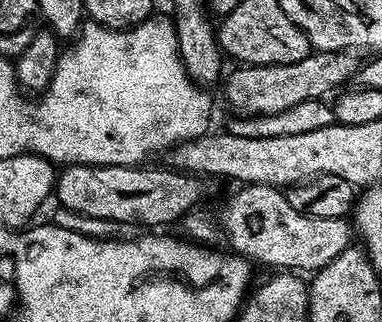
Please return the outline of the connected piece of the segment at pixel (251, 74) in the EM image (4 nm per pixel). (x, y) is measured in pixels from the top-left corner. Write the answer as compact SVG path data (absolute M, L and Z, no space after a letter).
M311 51L308 56L296 63L234 67L238 69L232 70L231 73L229 70L224 77L226 101L238 115L283 113L305 101L325 98L327 96L325 93L333 94L341 90L353 78L360 64L359 58L354 57L357 56L350 51L345 53Z

